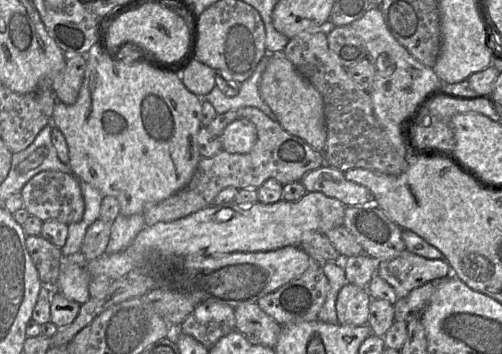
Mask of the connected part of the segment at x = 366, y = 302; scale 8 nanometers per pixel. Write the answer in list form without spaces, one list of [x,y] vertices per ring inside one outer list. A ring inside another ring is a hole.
[[[347,283],[339,292],[336,301],[338,323],[341,325],[368,325],[372,298],[367,288]]]

